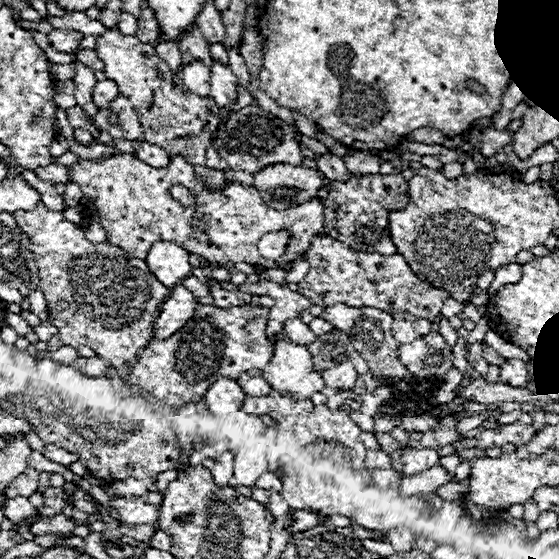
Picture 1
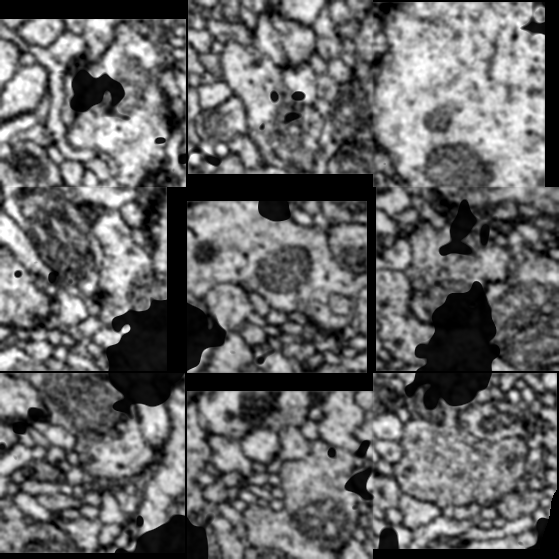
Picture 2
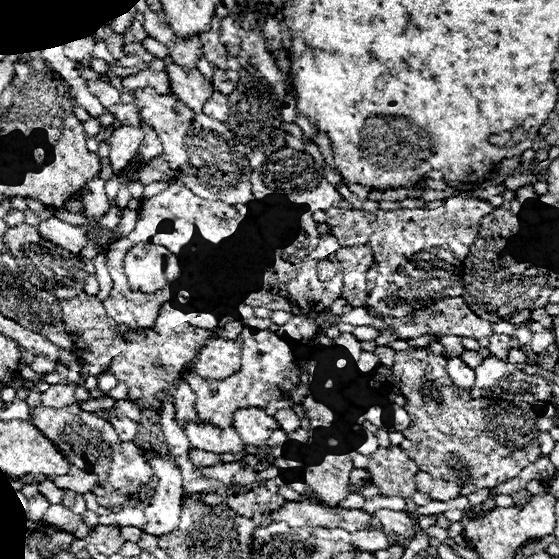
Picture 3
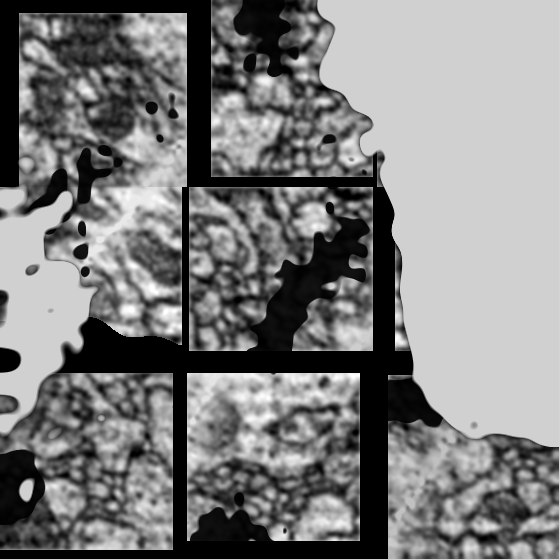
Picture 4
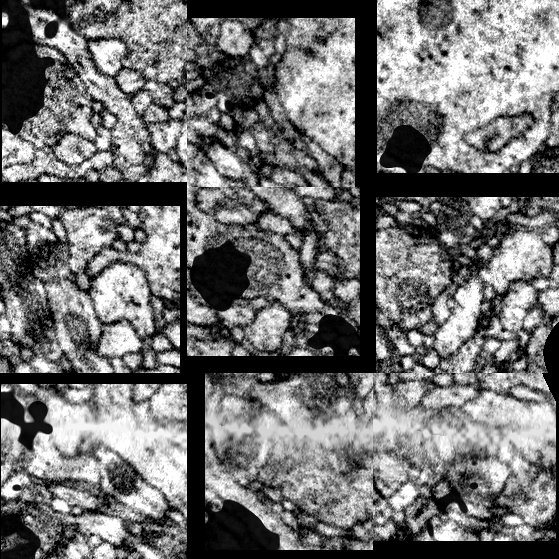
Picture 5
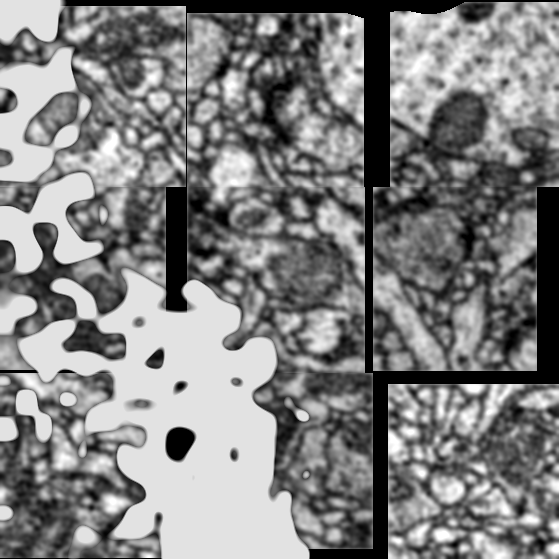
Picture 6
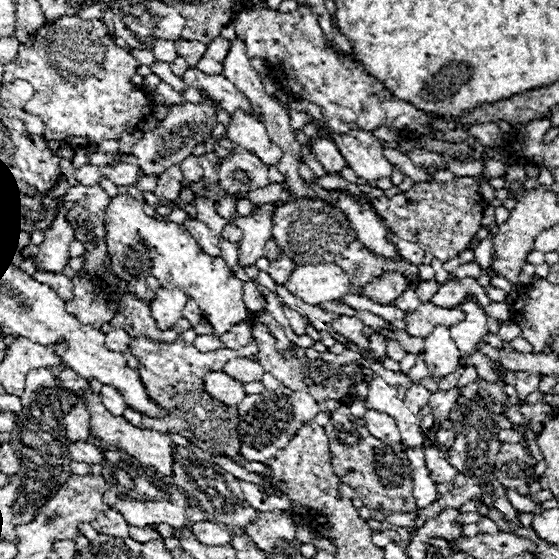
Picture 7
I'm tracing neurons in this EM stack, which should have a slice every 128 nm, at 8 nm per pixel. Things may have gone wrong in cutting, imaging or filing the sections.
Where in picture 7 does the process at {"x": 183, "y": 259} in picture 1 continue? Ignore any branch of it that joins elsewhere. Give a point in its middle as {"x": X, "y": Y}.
{"x": 167, "y": 308}

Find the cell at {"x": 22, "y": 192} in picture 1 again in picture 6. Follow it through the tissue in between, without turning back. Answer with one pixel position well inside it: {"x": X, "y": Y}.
{"x": 127, "y": 207}

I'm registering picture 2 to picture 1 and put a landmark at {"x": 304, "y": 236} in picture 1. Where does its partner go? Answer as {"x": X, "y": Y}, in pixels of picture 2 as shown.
{"x": 381, "y": 285}

